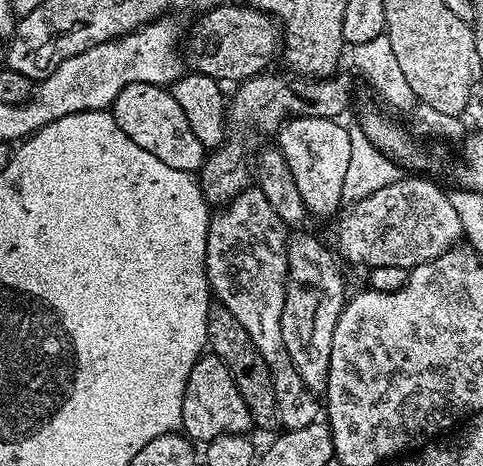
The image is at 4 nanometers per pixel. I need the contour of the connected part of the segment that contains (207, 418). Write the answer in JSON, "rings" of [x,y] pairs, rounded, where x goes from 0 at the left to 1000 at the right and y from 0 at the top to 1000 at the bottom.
{"rings":[[[416,762],[402,792],[393,792],[377,852],[379,931],[400,946],[429,946],[462,933],[501,933],[520,927],[524,916],[518,878],[509,878],[509,861],[501,861],[501,843],[493,843],[493,826],[484,826],[476,792],[468,792],[447,762]]]}

